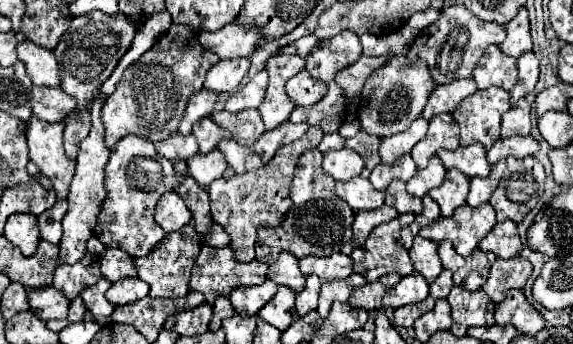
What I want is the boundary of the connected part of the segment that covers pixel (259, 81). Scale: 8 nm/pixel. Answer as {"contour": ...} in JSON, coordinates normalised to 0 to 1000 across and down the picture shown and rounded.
{"contour":[[[455,206],[431,247],[424,247],[417,265],[403,270],[403,282],[393,299],[393,323],[417,328],[417,323],[435,317],[435,311],[449,317],[455,305],[455,294],[459,294],[462,259],[466,259],[466,212]]]}

